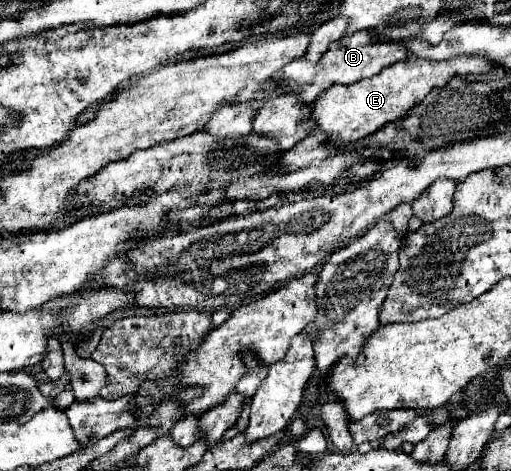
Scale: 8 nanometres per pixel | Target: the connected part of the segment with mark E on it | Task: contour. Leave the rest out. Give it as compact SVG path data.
M408 57L406 61L400 61L396 65L386 67L378 75L370 79L356 81L352 85L332 85L330 89L322 91L320 97L312 105L310 119L318 125L320 131L328 135L328 145L344 147L348 143L354 143L374 131L378 131L382 125L396 121L408 113L408 109L422 101L430 89L444 87L450 77L454 75L482 75L492 69L490 61L474 59L474 57L450 57L448 61L428 61L418 57Z

